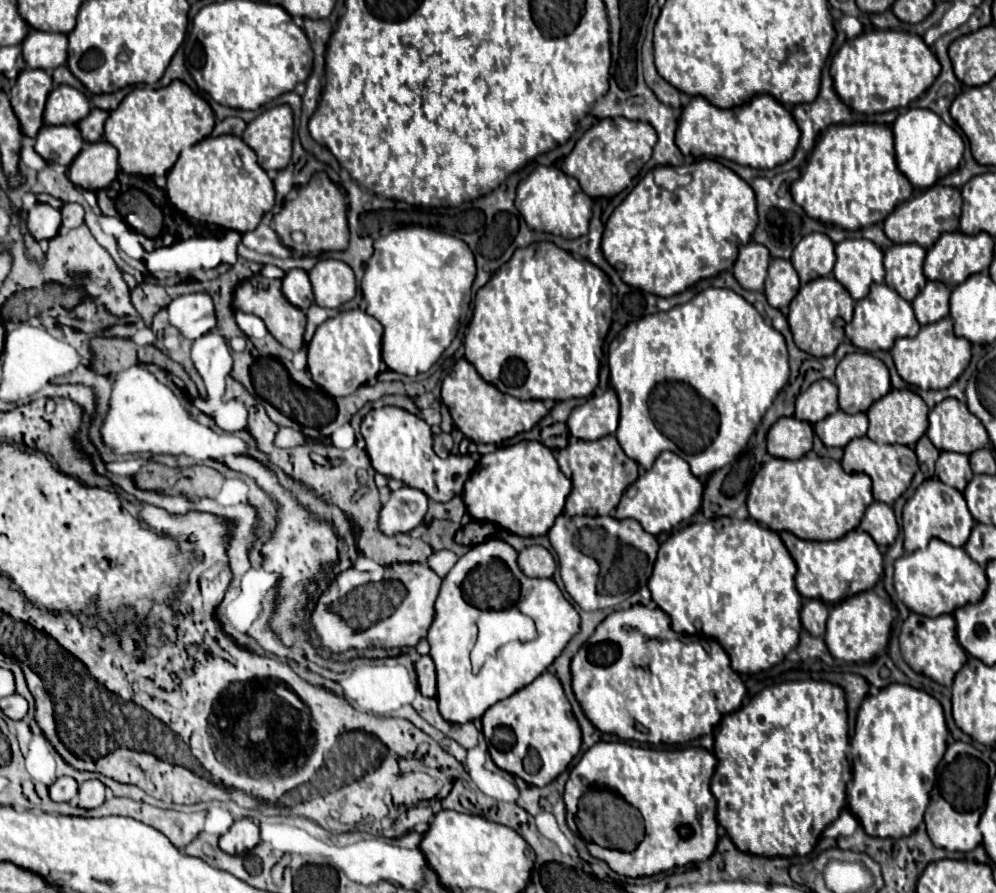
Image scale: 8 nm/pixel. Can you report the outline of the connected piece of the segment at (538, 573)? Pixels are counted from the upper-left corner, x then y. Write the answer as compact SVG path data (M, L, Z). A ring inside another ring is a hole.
M528 546L518 554L518 566L528 578L552 578L556 562L542 546Z

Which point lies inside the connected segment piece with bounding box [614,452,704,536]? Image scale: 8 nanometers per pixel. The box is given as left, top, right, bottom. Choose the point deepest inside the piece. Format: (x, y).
(667, 494)

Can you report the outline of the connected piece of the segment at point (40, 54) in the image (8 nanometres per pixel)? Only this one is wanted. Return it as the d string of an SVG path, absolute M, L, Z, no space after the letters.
M30 30L22 42L22 58L28 68L54 70L66 64L68 40L64 34Z

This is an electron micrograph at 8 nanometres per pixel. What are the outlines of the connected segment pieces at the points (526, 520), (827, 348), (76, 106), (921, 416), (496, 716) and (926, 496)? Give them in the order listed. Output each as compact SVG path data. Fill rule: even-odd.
M522 440L514 446L502 446L502 448L494 450L492 454L484 454L478 462L476 472L464 484L462 500L468 508L468 512L476 520L494 522L494 524L506 528L510 534L530 538L530 536L542 536L550 530L556 516L562 514L564 502L566 502L570 490L572 490L572 482L568 482L568 478L560 472L552 450L548 450L546 446L540 446L540 442Z
M832 276L816 278L804 284L796 294L796 298L792 300L788 312L788 324L794 334L796 346L816 358L832 356L838 344L844 340L844 324L852 320L852 310L854 310L854 300L850 298L848 290Z
M54 86L44 108L46 124L76 124L90 112L90 102L72 86Z
M890 390L884 398L874 402L872 408L868 410L868 420L870 420L868 438L880 444L904 444L914 448L928 428L926 416L928 416L928 406L918 394L910 390Z
M550 672L540 674L532 684L520 688L510 698L490 706L482 716L482 734L486 738L488 752L498 768L538 788L550 784L558 774L568 768L572 758L578 754L582 742L580 726L570 710L560 680ZM530 748L534 748L542 760L542 766L536 774L526 774L522 766L522 760Z
M938 478L924 480L914 496L904 504L902 514L902 530L904 530L904 550L912 554L918 548L926 548L930 538L940 538L952 546L964 546L968 542L970 530L974 526L974 518L968 514L968 506L964 496L950 486L944 486Z

